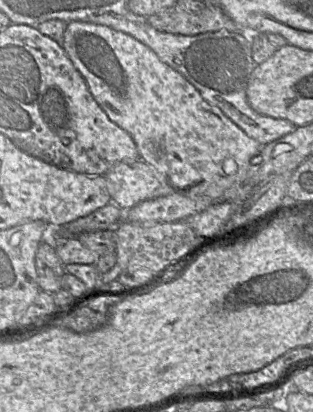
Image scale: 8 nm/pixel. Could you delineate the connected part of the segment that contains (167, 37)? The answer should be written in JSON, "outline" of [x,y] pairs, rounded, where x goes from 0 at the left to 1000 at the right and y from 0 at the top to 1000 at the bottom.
{"outline":[[[450,56],[447,78],[422,75],[431,95],[486,119],[508,143],[585,182],[639,226],[645,238],[674,257],[696,260],[744,299],[751,299],[789,330],[808,335],[834,352],[866,347],[949,311],[914,289],[882,289],[834,279],[808,267],[789,243],[786,218],[799,182],[821,160],[805,141],[802,85],[792,92],[770,75],[732,78],[700,73],[633,85],[594,87],[505,75],[486,63]]]}

